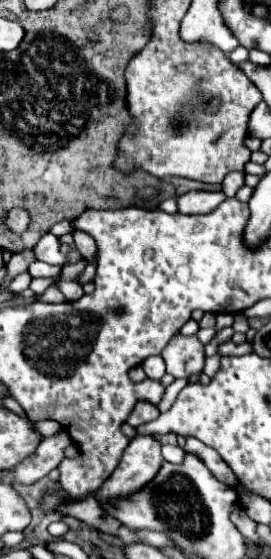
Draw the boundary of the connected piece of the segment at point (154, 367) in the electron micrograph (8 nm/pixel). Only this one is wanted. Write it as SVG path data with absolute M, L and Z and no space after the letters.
M157 355L157 357L151 357L151 359L145 359L143 361L143 371L149 379L161 379L165 375L165 363L163 359Z

